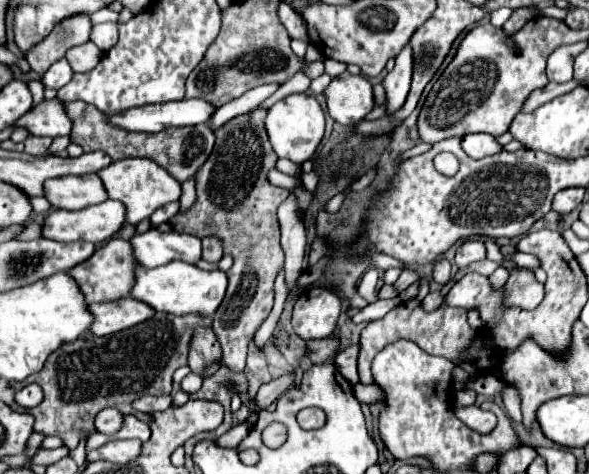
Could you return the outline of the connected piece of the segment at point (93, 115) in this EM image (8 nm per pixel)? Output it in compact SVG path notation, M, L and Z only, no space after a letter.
M72 101L72 103L66 103L64 107L72 121L72 131L68 137L84 151L106 151L114 161L126 159L126 157L146 157L162 165L180 183L194 177L194 173L202 167L202 163L208 159L214 147L214 133L206 125L176 127L176 129L164 129L158 133L130 133L130 131L110 127L104 113L94 109L94 105Z

